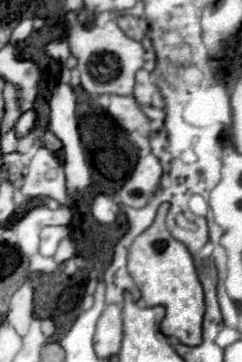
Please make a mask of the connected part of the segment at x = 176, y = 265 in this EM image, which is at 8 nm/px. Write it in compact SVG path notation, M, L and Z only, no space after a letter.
M161 205L153 225L143 231L129 249L127 269L137 283L141 297L147 307L161 305L165 307L165 317L161 323L161 331L167 337L177 337L183 345L199 345L201 343L201 321L205 313L203 305L203 289L195 273L195 265L187 247L171 237L165 227L167 205Z

